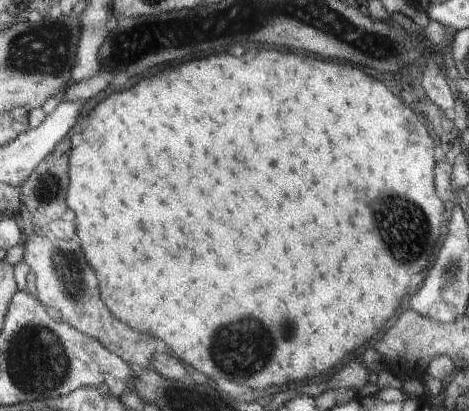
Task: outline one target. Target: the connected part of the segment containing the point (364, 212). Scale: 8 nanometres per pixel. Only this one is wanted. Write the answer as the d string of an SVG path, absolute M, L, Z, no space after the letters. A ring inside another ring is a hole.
M273 48L257 50L257 52L245 52L241 56L231 56L231 54L225 54L225 52L223 54L213 54L213 56L203 56L203 58L195 58L195 60L171 66L169 70L163 68L163 70L147 76L147 78L143 78L143 76L140 76L140 78L141 80L138 79L133 86L129 86L126 90L109 94L109 96L103 98L85 116L85 128L79 131L81 142L69 149L67 162L69 184L67 184L65 202L75 214L75 236L79 240L79 246L81 246L81 252L83 252L87 264L93 268L93 272L97 276L97 290L99 290L99 296L107 310L129 328L163 340L169 348L170 354L177 360L181 360L183 364L193 366L195 370L202 372L209 378L229 380L229 382L247 386L253 392L268 386L282 386L286 382L295 382L295 380L309 380L309 378L313 378L318 374L325 374L331 368L337 368L346 354L365 344L367 340L373 338L375 334L379 334L388 325L404 304L401 298L405 296L407 284L413 290L419 288L419 284L423 282L423 278L427 273L425 264L431 256L431 250L433 250L434 255L439 243L437 238L439 238L439 229L444 225L444 212L441 200L437 198L433 188L433 167L435 166L437 153L434 150L433 140L427 133L424 121L419 120L411 112L411 109L407 108L397 96L393 96L379 80L367 76L359 68L353 68L349 64L339 64L339 62L325 62L325 60L317 60L317 58L311 58L311 56L299 56L299 54L293 54L293 52L279 52L279 50L273 50ZM227 296L241 296L241 298L237 298L237 300L229 298L229 300L233 300L233 304L229 304L227 310L221 310L221 298L225 300Z

